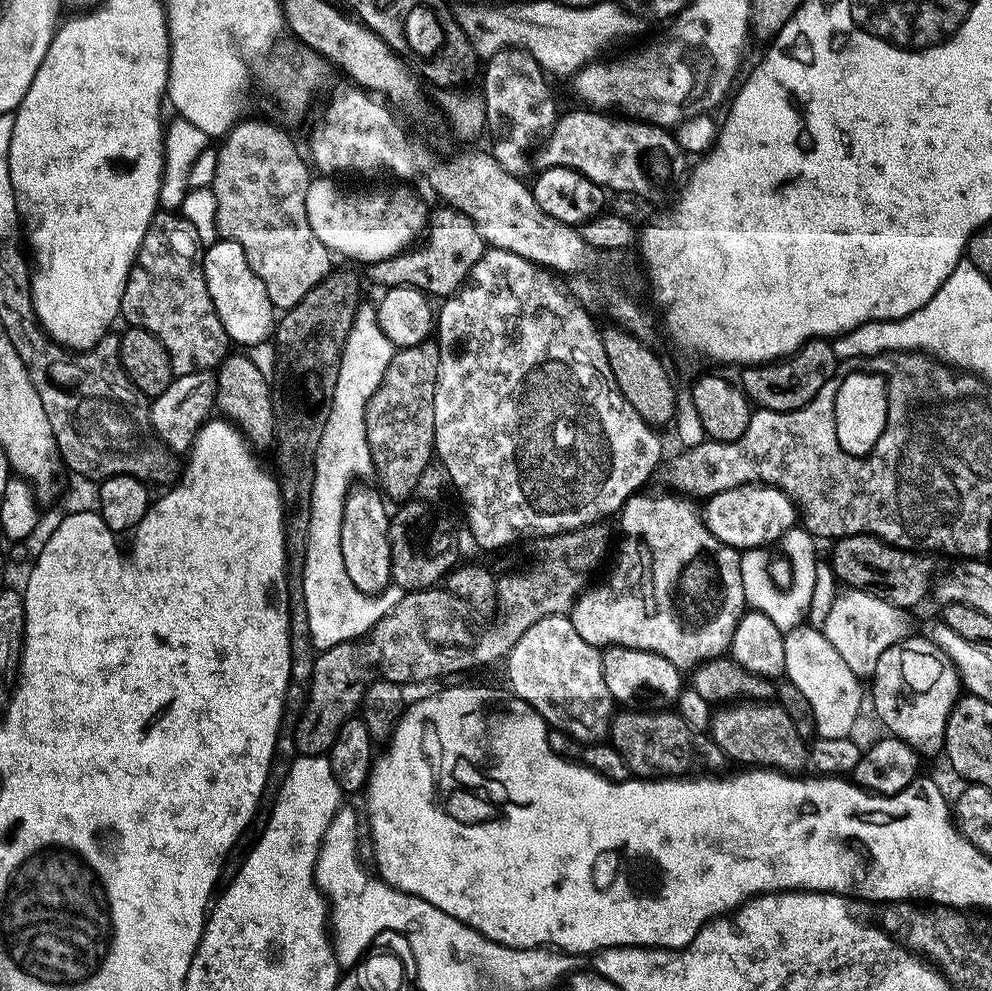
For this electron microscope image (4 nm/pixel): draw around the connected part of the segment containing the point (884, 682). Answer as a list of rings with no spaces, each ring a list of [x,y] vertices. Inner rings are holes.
[[[916,634],[899,640],[882,658],[870,677],[870,704],[891,735],[906,742],[921,757],[940,756],[948,719],[962,696],[962,681],[954,662],[931,640]]]

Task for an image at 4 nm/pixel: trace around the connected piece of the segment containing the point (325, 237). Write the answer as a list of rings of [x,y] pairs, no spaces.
[[[320,178],[324,180],[309,179],[308,189],[306,190],[306,218],[310,218],[310,230],[314,230],[314,235],[318,238],[318,242],[322,242],[322,246],[326,246],[328,251],[337,257],[345,256],[348,260],[364,260],[363,262],[371,262],[374,260],[385,260],[391,256],[398,256],[401,252],[411,249],[417,243],[415,241],[421,239],[422,233],[427,229],[430,223],[430,208],[424,205],[424,200],[416,192],[411,192],[408,188],[364,188],[361,192],[347,192],[340,184],[335,184],[335,179]]]

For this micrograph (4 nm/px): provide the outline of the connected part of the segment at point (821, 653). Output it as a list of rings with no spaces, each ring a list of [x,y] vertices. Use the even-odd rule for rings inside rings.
[[[799,626],[784,637],[786,666],[784,676],[787,683],[802,690],[810,710],[814,710],[816,736],[819,738],[846,738],[852,736],[852,727],[860,716],[860,703],[865,703],[866,692],[860,689],[861,677],[854,674],[846,661],[834,650],[825,633],[816,626]]]

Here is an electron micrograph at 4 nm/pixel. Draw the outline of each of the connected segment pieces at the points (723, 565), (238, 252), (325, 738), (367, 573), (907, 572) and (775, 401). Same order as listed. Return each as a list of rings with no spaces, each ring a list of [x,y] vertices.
[[[664,494],[668,496],[644,495],[632,496],[620,509],[618,521],[620,520],[620,532],[624,537],[620,540],[620,553],[616,556],[616,565],[613,566],[612,573],[609,574],[605,584],[600,584],[597,588],[589,587],[576,597],[576,602],[572,605],[570,619],[574,630],[578,630],[578,634],[582,634],[582,638],[586,638],[586,642],[597,646],[615,646],[653,652],[660,654],[662,658],[666,658],[670,662],[674,662],[674,666],[678,669],[695,670],[710,660],[723,657],[731,649],[734,630],[740,619],[744,617],[746,603],[743,596],[742,570],[740,569],[741,553],[729,545],[724,545],[705,527],[701,513],[692,509],[693,501],[691,499],[681,498],[676,494]]]
[[[217,239],[203,249],[204,277],[210,290],[210,298],[214,302],[214,310],[226,330],[229,341],[233,345],[245,344],[252,348],[255,344],[264,344],[273,339],[278,319],[278,309],[270,302],[270,294],[266,294],[266,286],[262,286],[262,278],[254,274],[250,262],[246,262],[246,254],[238,242]]]
[[[341,642],[333,648],[323,649],[317,655],[312,685],[308,688],[308,704],[296,727],[296,750],[301,756],[322,756],[331,749],[342,726],[357,715],[364,702],[366,679],[356,657],[357,645]]]
[[[353,485],[343,506],[342,558],[350,580],[368,595],[383,593],[391,583],[391,550],[389,544],[390,513],[379,489],[373,485]]]
[[[843,536],[831,548],[832,573],[841,585],[849,589],[866,591],[905,610],[912,610],[915,604],[923,602],[924,595],[929,595],[934,571],[927,555],[895,548],[876,536]]]
[[[827,339],[808,340],[791,356],[771,364],[753,364],[739,369],[738,387],[757,409],[789,412],[806,406],[830,382],[838,361]]]

